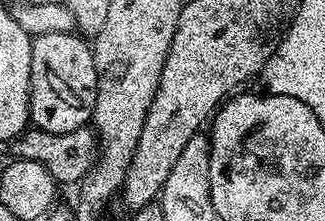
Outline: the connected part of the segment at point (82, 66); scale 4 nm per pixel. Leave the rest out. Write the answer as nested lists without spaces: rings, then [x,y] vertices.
[[[72,31],[46,33],[33,38],[28,102],[31,126],[46,133],[74,133],[74,129],[91,124],[97,97],[98,73],[94,69],[92,48],[87,38]]]

